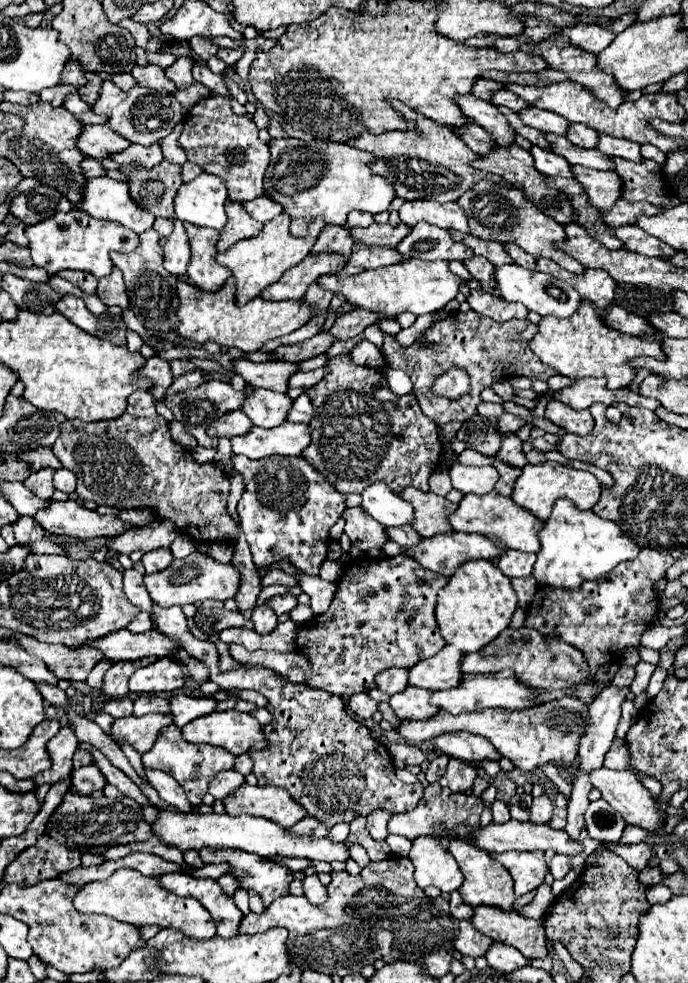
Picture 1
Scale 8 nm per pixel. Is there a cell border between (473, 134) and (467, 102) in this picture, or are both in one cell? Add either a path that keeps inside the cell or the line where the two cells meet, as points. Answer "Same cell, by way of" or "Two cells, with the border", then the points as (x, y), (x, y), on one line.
Two cells, with the border (468, 120), (474, 121), (485, 131), (488, 131), (488, 134), (494, 137), (495, 143), (498, 146)

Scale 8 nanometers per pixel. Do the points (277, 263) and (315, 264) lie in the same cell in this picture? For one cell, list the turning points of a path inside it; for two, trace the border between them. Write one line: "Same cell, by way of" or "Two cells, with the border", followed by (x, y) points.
Two cells, with the border (261, 296), (261, 293), (269, 285), (276, 283), (285, 271), (288, 271), (293, 265), (301, 263), (305, 257), (311, 254)

